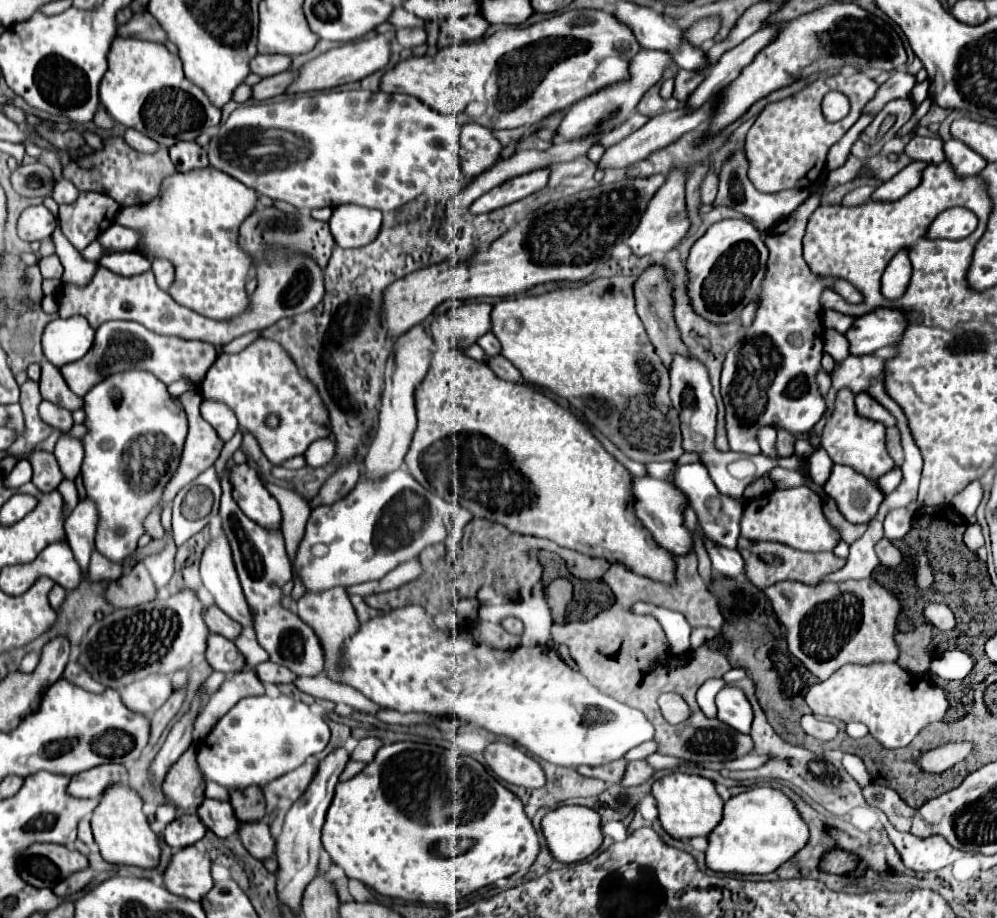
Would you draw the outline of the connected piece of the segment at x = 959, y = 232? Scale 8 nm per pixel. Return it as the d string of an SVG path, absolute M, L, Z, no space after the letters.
M953 207L943 211L929 227L931 239L965 239L975 231L977 217L969 209Z

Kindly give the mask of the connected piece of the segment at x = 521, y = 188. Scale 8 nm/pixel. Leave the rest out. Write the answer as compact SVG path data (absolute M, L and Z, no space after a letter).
M535 169L533 173L523 173L523 175L517 175L509 181L505 181L503 185L491 189L489 193L485 193L483 197L479 197L471 207L469 211L473 215L479 215L479 213L489 213L493 209L499 209L499 207L505 207L509 203L515 203L539 189L543 189L549 181L549 169Z

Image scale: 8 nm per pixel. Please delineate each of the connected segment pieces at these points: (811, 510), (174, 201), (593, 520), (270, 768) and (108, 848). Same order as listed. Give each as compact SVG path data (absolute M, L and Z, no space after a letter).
M807 485L795 489L777 489L761 499L749 501L741 519L741 535L751 541L779 541L803 551L831 551L839 533L827 523L821 511L821 497Z
M215 167L195 169L187 173L173 173L163 179L159 197L137 207L123 207L117 213L117 221L123 227L139 231L141 239L137 251L143 257L163 257L169 259L175 267L175 281L169 289L169 295L183 307L197 311L199 315L211 319L231 319L243 313L249 307L249 297L245 293L245 279L251 267L251 257L243 253L237 245L237 229L243 223L243 217L257 207L257 193L237 179L231 179L227 173L217 171Z
M449 349L447 353L433 359L429 373L423 377L423 381L415 389L415 409L417 409L417 429L413 433L409 453L405 455L405 463L407 463L409 473L425 489L443 497L445 501L459 503L461 507L469 509L475 517L499 521L501 525L507 525L507 529L511 529L513 533L543 537L543 539L555 541L561 547L569 547L569 549L575 549L575 551L581 551L587 555L595 555L595 557L607 557L609 563L619 561L619 563L635 569L635 573L643 573L645 577L655 577L655 581L671 581L671 573L675 573L675 569L671 569L671 553L667 553L663 547L659 547L659 545L655 545L655 541L651 541L651 533L647 533L647 529L643 529L643 525L639 525L639 519L635 517L635 511L631 509L631 489L629 489L631 475L629 475L629 471L613 455L609 455L603 449L601 441L595 435L591 435L591 431L581 421L577 421L567 409L559 407L555 401L551 401L549 397L541 395L539 391L535 391L527 385L517 385L517 383L499 379L483 361L469 359L459 349Z
M257 695L257 697L245 697L241 699L207 735L205 741L201 741L197 749L197 761L203 769L203 777L217 781L223 787L235 787L245 789L249 785L263 785L265 781L273 781L293 769L297 769L309 755L317 755L325 749L329 743L329 727L323 721L323 717L311 713L309 705L303 701L297 701L289 695Z
M123 783L109 785L103 791L103 797L91 817L91 829L105 861L119 865L137 865L143 869L153 869L159 863L159 839L151 831L141 807L143 801L139 793Z

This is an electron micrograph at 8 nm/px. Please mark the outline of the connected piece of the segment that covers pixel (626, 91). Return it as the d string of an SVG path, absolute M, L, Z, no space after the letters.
M639 49L639 53L629 61L629 79L625 81L619 81L617 85L607 85L603 89L599 89L597 93L591 93L589 97L577 101L575 105L571 105L571 109L567 111L567 115L563 117L561 125L559 125L559 137L565 139L565 141L571 141L571 139L579 139L579 137L585 137L585 135L591 135L591 133L601 133L601 131L609 131L609 129L615 129L617 125L625 123L639 99L645 95L647 89L651 89L661 77L663 77L663 71L673 63L671 55L667 51L659 51L659 49Z

